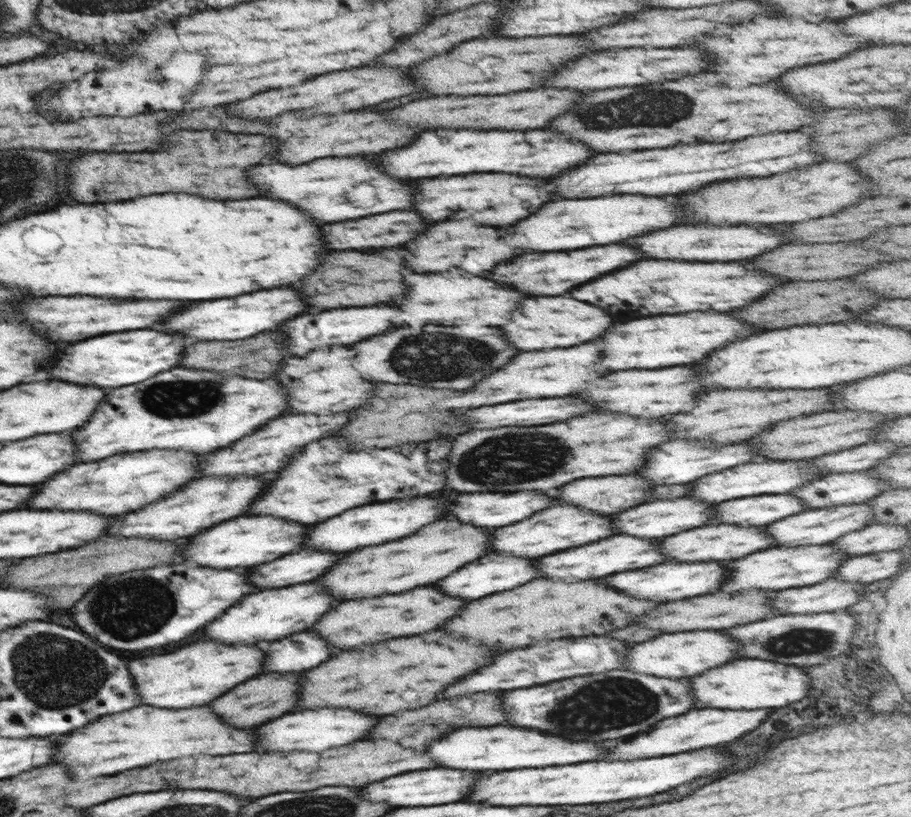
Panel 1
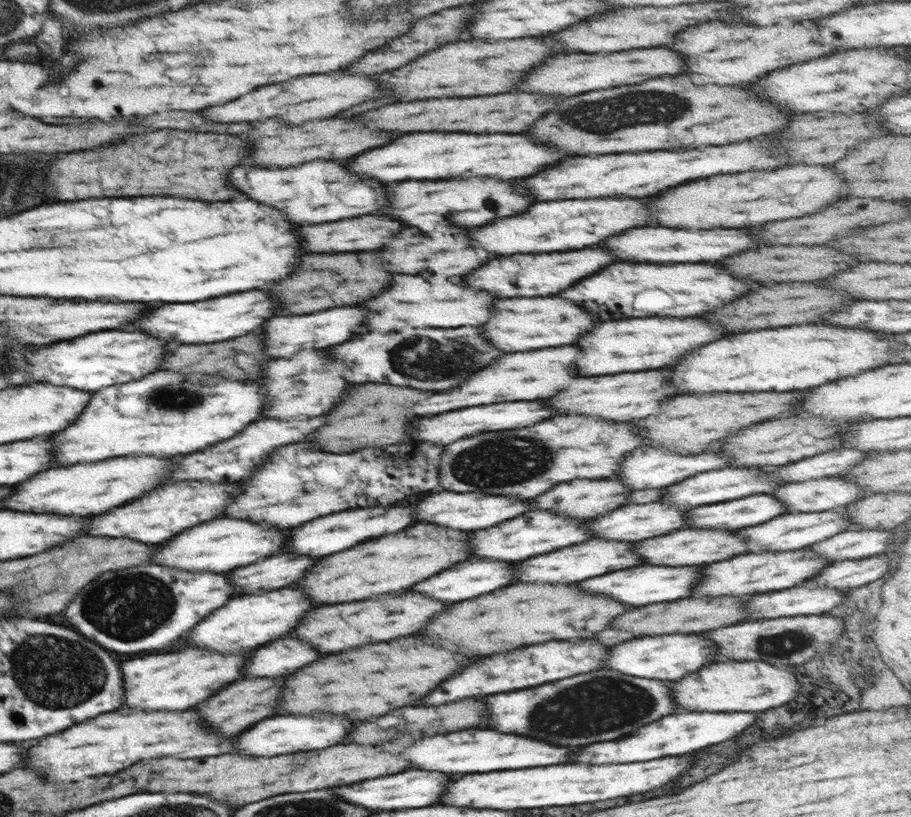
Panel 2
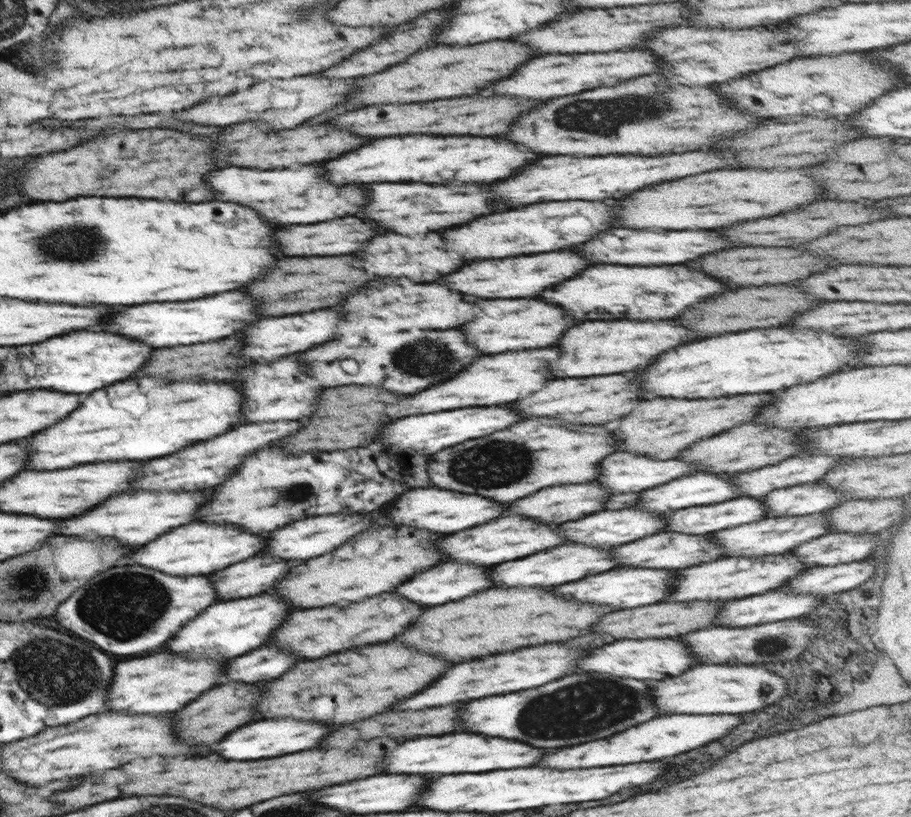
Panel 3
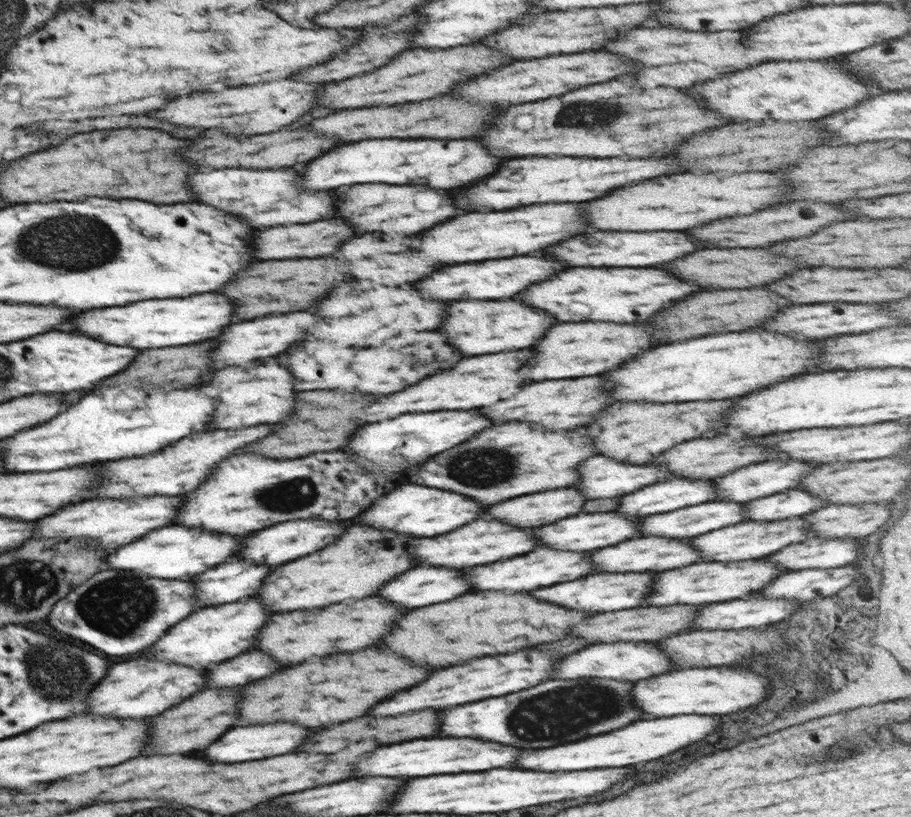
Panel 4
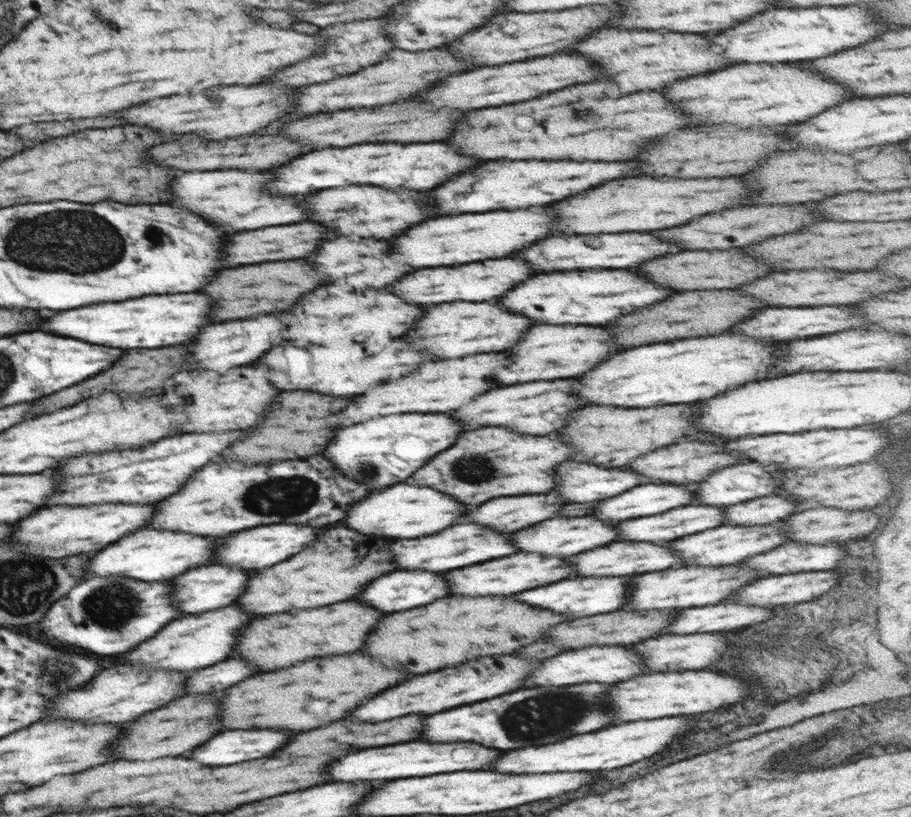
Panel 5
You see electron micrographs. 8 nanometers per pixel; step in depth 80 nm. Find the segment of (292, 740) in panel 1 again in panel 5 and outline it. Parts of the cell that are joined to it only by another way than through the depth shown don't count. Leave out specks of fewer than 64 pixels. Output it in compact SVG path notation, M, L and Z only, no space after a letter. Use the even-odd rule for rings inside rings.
M228 730L182 756L200 766L226 766L272 754L288 740L290 734L286 730Z

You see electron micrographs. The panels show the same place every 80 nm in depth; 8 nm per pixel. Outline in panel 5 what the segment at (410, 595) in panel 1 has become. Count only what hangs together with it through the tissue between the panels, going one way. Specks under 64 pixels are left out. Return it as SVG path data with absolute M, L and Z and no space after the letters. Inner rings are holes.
M338 602L312 610L258 616L252 618L250 624L242 630L234 646L234 656L250 662L254 668L258 666L258 670L268 672L314 656L354 652L366 642L366 636L374 628L378 618L382 618L378 610L372 610L358 602Z

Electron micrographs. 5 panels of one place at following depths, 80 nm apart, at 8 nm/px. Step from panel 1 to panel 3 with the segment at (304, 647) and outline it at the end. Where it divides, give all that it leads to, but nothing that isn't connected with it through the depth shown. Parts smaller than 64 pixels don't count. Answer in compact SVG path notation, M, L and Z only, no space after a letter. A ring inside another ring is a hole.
M258 648L248 652L248 656L232 658L226 664L226 676L234 682L258 682L282 676L298 662L296 656L290 656L278 648Z

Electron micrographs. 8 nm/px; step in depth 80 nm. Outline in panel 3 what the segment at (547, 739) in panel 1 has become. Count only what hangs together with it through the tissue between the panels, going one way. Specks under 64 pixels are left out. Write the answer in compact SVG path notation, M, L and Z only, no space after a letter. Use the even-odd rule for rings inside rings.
M448 734L426 736L404 742L386 758L386 774L464 774L464 772L490 772L520 766L534 766L542 758L542 750L522 742L510 742L504 738L484 738L480 734Z

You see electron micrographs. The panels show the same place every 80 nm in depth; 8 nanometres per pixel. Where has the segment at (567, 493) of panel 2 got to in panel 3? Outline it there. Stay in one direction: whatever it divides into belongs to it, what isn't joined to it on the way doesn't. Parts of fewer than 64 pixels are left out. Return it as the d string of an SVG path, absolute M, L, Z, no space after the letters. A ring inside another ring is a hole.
M592 482L588 484L568 484L568 486L552 486L552 488L544 488L532 496L526 496L526 498L520 498L516 502L510 504L508 508L508 514L520 514L520 516L526 516L526 518L536 518L544 524L550 524L550 522L566 522L566 520L576 520L576 518L582 518L586 514L592 514L594 508L600 508L604 502L606 502L608 494L606 490L602 490L600 486L592 486Z

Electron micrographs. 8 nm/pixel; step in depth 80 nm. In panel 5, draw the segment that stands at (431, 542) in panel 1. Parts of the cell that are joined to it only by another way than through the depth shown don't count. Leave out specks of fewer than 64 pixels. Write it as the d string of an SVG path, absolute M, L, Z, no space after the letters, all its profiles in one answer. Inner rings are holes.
M332 528L320 534L300 554L294 554L294 558L288 558L266 570L258 570L236 602L248 614L276 614L290 612L292 608L316 608L350 600L360 594L370 580L396 570L386 546L386 538L370 536L368 540L356 530Z

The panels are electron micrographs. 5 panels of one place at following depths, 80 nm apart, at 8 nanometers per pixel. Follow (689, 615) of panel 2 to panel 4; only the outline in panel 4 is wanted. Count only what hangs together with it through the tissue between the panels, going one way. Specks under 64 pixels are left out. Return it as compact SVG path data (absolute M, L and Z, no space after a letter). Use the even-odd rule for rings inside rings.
M648 606L648 608L630 608L630 610L618 610L616 614L596 614L580 626L572 628L572 636L586 638L590 644L596 642L654 642L668 638L684 628L688 628L690 620L696 616L700 606Z

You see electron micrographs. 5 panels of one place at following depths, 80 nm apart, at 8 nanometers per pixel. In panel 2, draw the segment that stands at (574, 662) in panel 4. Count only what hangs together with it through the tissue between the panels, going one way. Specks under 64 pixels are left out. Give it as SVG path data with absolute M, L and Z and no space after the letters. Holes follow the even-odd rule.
M666 634L666 636L644 636L636 640L628 640L622 644L616 644L612 648L612 654L606 662L606 668L630 674L630 676L640 676L640 678L656 678L656 680L678 680L690 672L696 672L704 664L710 664L716 660L714 656L716 646L712 642L696 636L696 634Z

